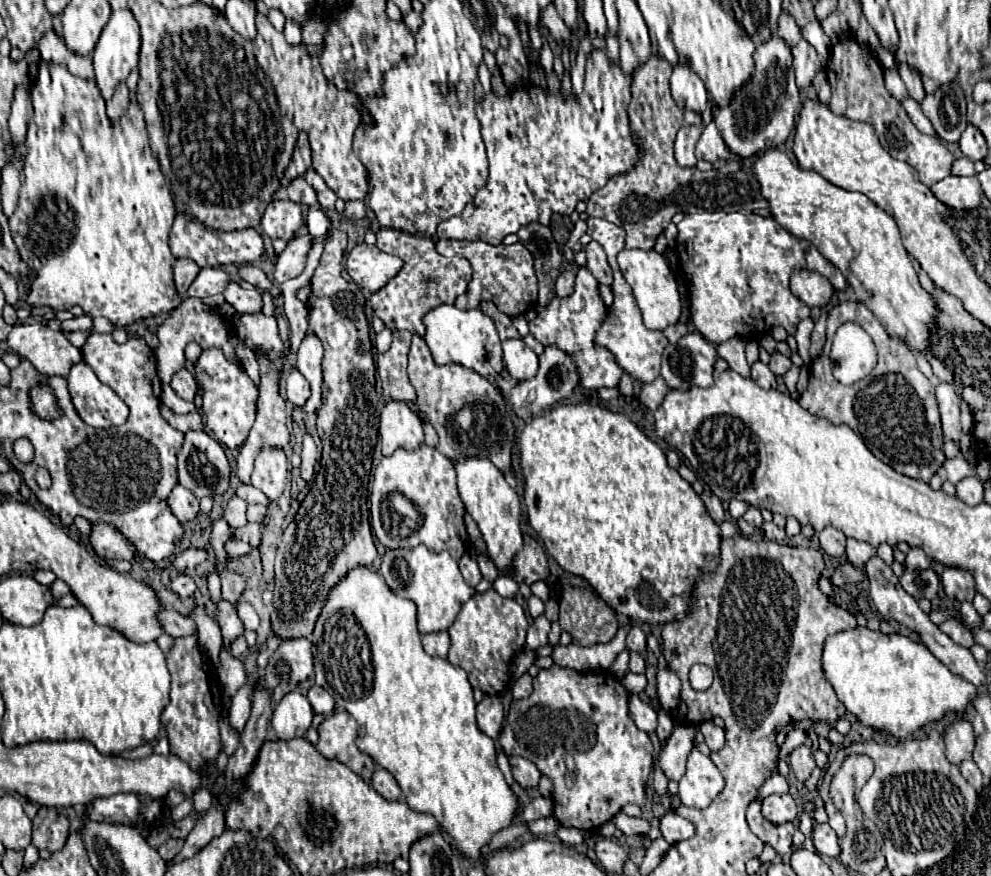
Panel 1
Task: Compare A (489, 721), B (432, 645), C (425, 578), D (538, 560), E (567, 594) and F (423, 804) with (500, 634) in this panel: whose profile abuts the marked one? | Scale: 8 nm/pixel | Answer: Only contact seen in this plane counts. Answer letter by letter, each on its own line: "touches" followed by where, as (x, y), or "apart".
A: touches (492, 694)
B: touches (449, 644)
C: touches (460, 609)
D: apart
E: apart
F: touches (463, 670)

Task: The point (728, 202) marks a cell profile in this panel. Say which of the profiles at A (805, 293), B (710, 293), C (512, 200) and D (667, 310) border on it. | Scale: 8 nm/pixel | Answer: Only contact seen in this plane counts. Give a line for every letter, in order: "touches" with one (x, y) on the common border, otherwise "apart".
A: apart
B: touches (715, 211)
C: touches (633, 140)
D: touches (639, 248)

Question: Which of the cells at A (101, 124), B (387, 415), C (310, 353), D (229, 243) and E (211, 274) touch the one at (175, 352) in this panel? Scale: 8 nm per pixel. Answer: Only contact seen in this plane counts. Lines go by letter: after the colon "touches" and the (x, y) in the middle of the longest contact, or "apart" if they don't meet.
A: touches (176, 307)
B: apart
C: apart
D: apart
E: touches (194, 296)

